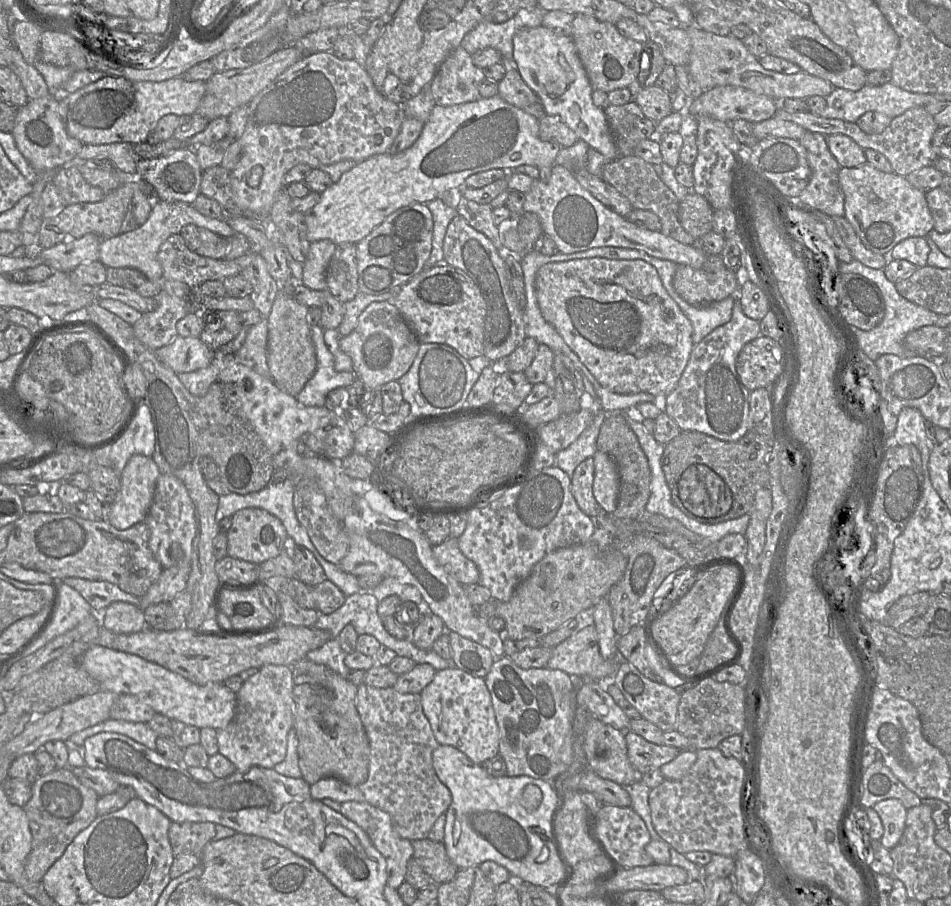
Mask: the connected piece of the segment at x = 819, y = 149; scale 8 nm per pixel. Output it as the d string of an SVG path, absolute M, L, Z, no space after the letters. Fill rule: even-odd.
M806 131L798 140L806 150L811 175L807 187L796 201L799 207L814 209L829 217L844 217L844 195L839 184L841 167L829 151L826 139L822 134Z

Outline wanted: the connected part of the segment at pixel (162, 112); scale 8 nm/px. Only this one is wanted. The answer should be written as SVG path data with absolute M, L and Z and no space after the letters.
M105 76L70 94L61 94L58 98L59 113L67 133L84 145L100 145L126 142L131 144L144 143L148 135L157 127L159 120L168 115L190 115L196 112L205 94L206 82L191 81L183 76L168 80L132 81L124 77Z

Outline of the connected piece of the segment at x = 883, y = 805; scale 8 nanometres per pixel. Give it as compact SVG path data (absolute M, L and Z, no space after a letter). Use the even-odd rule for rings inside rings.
M886 799L876 803L873 809L879 815L883 825L882 845L891 850L894 848L905 828L907 809L898 799Z

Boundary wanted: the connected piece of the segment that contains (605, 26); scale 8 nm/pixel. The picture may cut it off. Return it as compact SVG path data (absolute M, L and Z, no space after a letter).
M579 14L573 20L571 38L594 90L609 93L638 81L643 44L622 36L614 24Z

